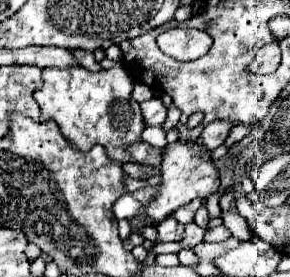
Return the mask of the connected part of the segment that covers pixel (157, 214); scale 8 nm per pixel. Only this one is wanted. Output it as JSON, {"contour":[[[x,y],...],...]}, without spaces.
{"contour":[[[176,141],[172,145],[166,145],[164,149],[164,161],[162,161],[162,183],[158,185],[158,197],[144,207],[146,215],[152,221],[162,221],[170,213],[174,213],[178,207],[190,203],[192,199],[208,199],[208,195],[216,193],[220,187],[218,179],[218,169],[214,167],[214,161],[210,157],[210,151],[198,141]]]}

